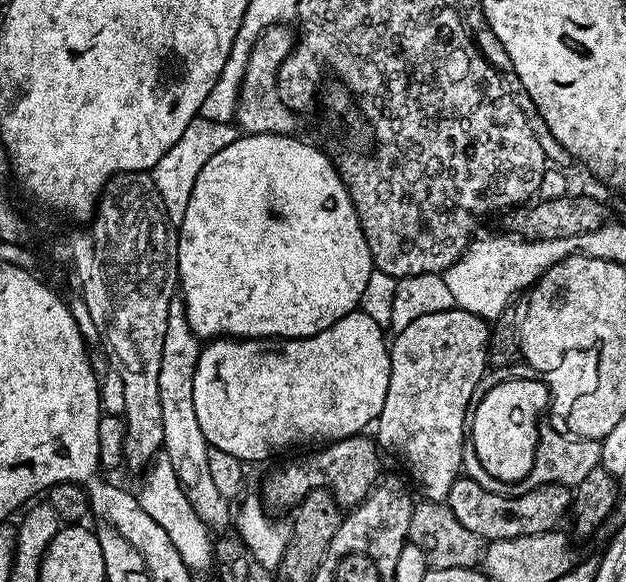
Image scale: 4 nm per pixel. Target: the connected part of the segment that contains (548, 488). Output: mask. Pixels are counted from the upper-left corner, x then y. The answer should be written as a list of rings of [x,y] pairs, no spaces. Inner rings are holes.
[[[463,474],[453,482],[445,502],[449,510],[453,510],[457,522],[461,522],[468,530],[473,530],[473,534],[477,534],[484,542],[490,542],[516,540],[556,531],[563,515],[568,515],[573,499],[572,493],[560,484],[546,484],[530,491],[520,491],[519,494],[520,496],[511,496],[515,494],[490,492],[473,477]]]

